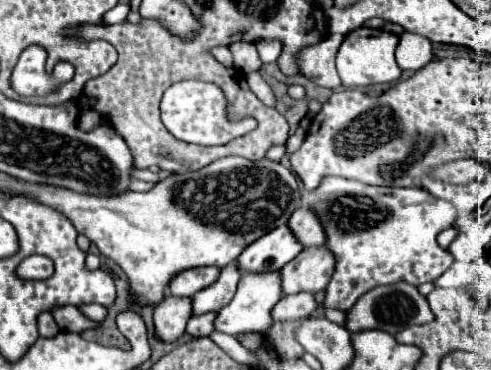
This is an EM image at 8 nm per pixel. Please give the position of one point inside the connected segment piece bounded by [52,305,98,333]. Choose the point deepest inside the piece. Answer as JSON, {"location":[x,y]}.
{"location":[68,318]}

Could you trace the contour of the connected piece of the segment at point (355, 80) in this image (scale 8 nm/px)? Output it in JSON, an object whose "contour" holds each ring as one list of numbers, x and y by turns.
{"contour":[[360,27,348,33,336,57,336,67,342,79,342,87,364,87,364,85,374,85,374,83,398,81,402,71,394,59,396,45,398,45,398,35,382,31,382,29]]}

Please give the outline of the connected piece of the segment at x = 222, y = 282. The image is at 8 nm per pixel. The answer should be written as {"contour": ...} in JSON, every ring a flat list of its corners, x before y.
{"contour":[[226,265,216,283,212,283,208,289,202,289,192,297,192,315,220,311,224,305,232,301,238,281,240,281,238,267]]}

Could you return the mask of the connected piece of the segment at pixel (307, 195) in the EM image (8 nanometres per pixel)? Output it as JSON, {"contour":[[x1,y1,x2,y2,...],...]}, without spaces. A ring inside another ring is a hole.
{"contour":[[324,177,322,183,314,191,302,191,302,205,316,211,320,223,326,231,326,247,336,257,334,275,326,287,324,307,350,311,352,305,370,289,378,285,392,285,406,281,410,285,422,285,440,277,450,265,452,255,436,243,436,235,442,229,448,229,456,219,456,209,452,203,444,199,436,199,424,189,400,189,400,187,374,186,340,179,340,177]]}

